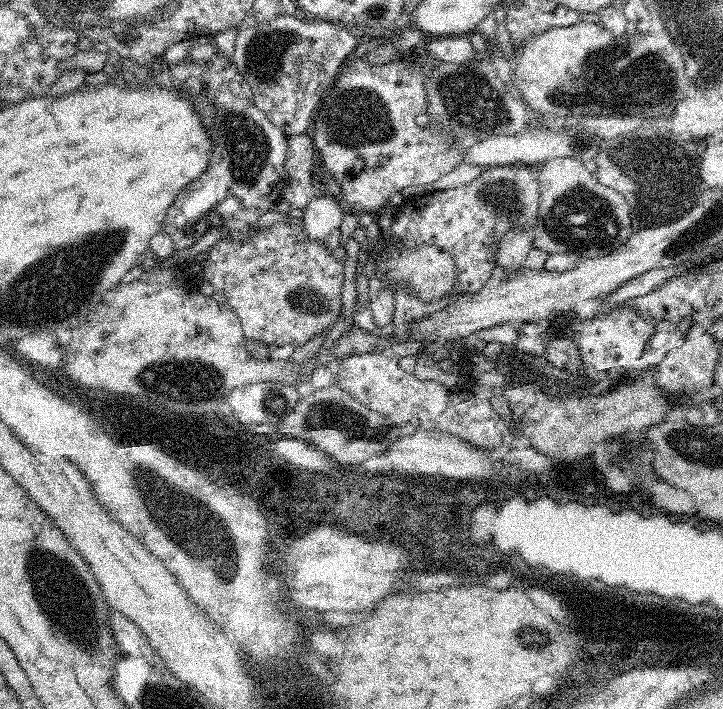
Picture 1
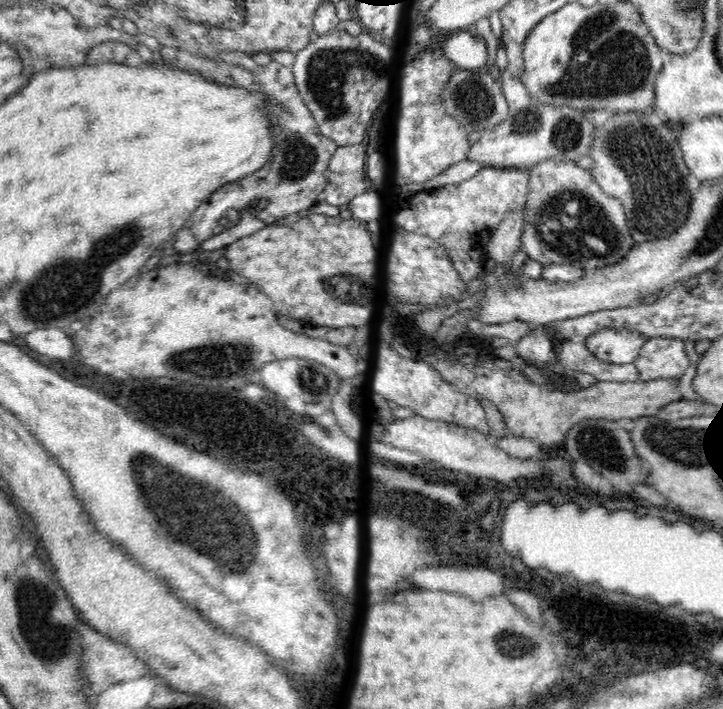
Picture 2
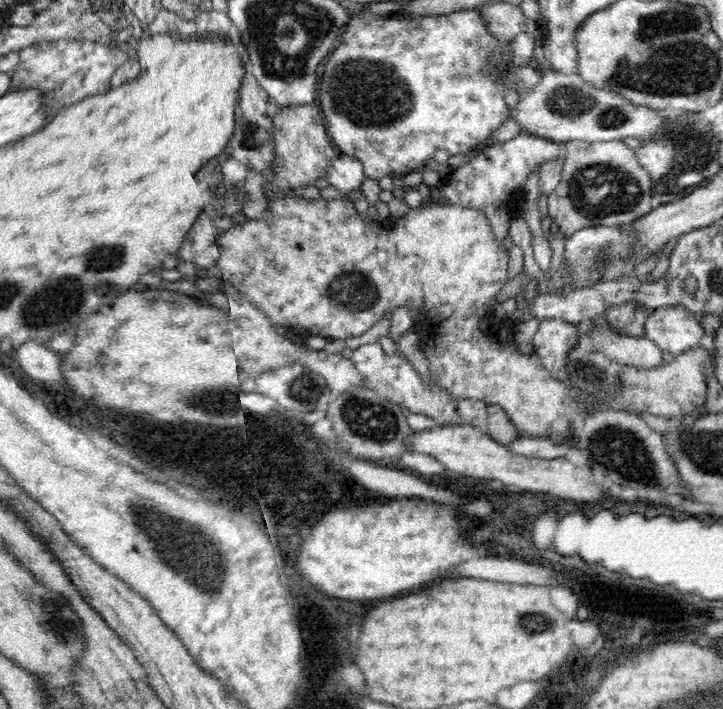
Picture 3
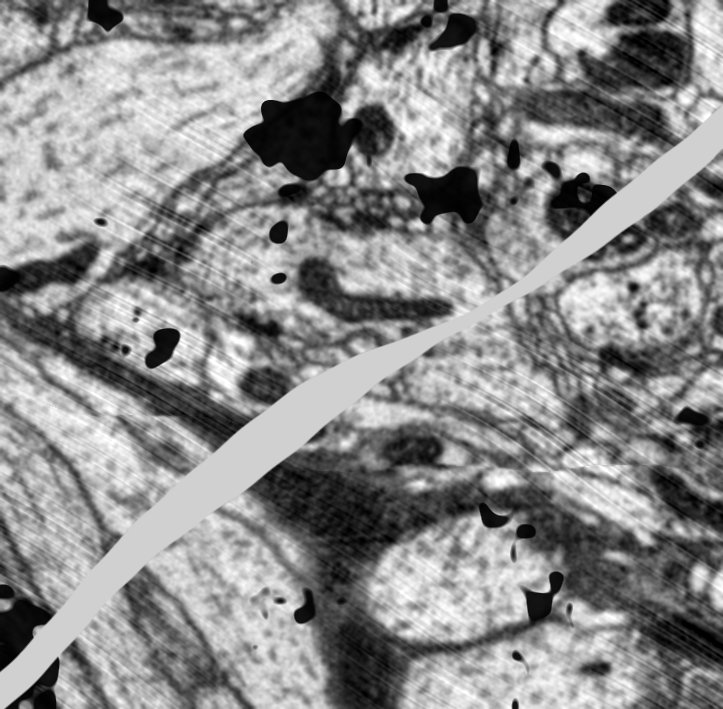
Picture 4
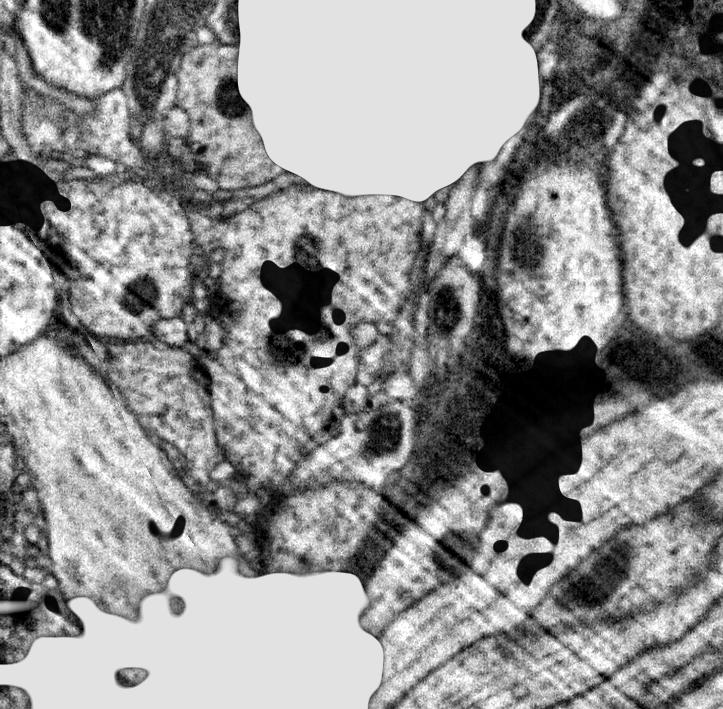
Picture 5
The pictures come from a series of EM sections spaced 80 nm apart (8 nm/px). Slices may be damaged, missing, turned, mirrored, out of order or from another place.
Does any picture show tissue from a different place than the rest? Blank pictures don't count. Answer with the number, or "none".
none

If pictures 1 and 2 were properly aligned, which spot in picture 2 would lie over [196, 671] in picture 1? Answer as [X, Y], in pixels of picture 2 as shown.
[206, 675]

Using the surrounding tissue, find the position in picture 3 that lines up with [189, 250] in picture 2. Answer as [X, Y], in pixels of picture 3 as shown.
[185, 276]

